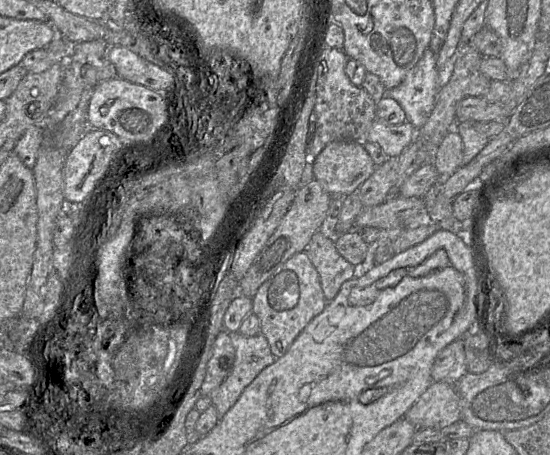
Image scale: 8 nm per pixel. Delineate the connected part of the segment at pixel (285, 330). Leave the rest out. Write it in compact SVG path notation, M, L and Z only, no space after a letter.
M304 251L293 255L278 267L252 298L252 312L260 321L260 332L277 359L285 355L297 336L326 305L319 274Z

